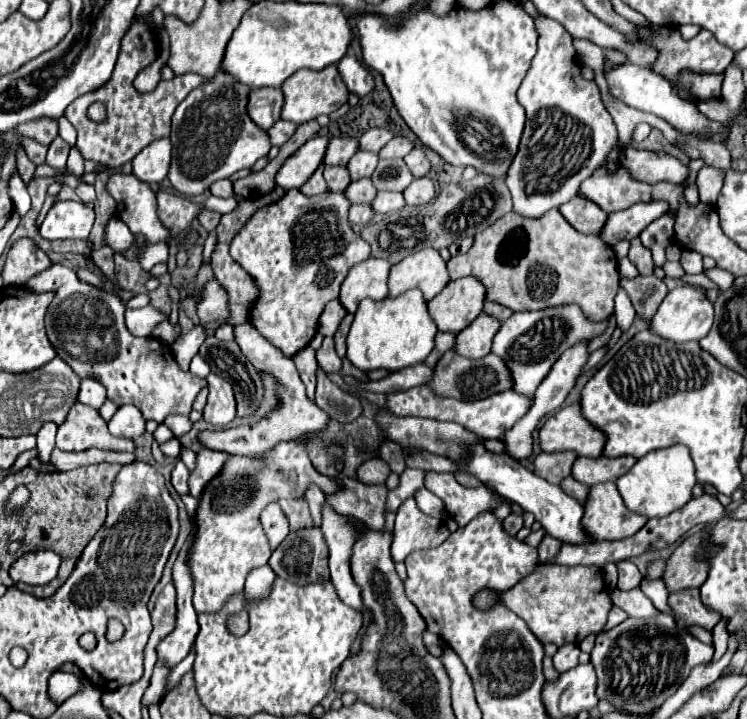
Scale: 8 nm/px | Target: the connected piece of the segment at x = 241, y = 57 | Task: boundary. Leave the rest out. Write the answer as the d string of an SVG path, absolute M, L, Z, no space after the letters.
M298 1L254 3L234 31L222 69L250 87L282 87L298 69L324 69L338 63L352 41L352 29L338 5Z

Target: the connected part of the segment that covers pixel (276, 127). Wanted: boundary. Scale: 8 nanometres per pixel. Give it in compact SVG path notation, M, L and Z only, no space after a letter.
M276 121L274 125L272 125L272 129L268 131L268 135L270 135L270 141L272 141L272 145L276 145L276 147L280 147L280 145L284 145L290 137L292 137L292 133L296 131L296 123L290 123L290 121Z

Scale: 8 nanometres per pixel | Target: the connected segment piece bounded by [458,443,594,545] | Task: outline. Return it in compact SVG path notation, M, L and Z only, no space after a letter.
M480 445L472 447L472 457L470 461L464 465L464 463L458 463L458 471L466 471L474 477L478 477L482 483L490 483L496 493L504 499L510 499L514 503L518 503L524 511L530 511L534 513L536 521L542 523L542 529L560 539L562 543L572 543L572 545L580 545L580 543L590 543L594 541L586 531L584 531L584 525L582 525L582 515L584 515L584 507L578 499L566 495L560 485L552 485L548 483L546 479L538 477L536 473L528 471L524 465L520 465L518 461L514 461L512 457L500 453L490 453Z

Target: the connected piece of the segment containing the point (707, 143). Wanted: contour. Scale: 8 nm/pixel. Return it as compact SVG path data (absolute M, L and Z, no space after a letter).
M684 135L684 139L678 143L678 147L690 159L693 159L688 165L690 173L686 180L687 185L696 182L699 169L705 165L704 161L706 161L706 165L722 169L724 173L730 169L730 153L728 153L728 149L722 143L714 141L714 139L700 137L700 135Z

